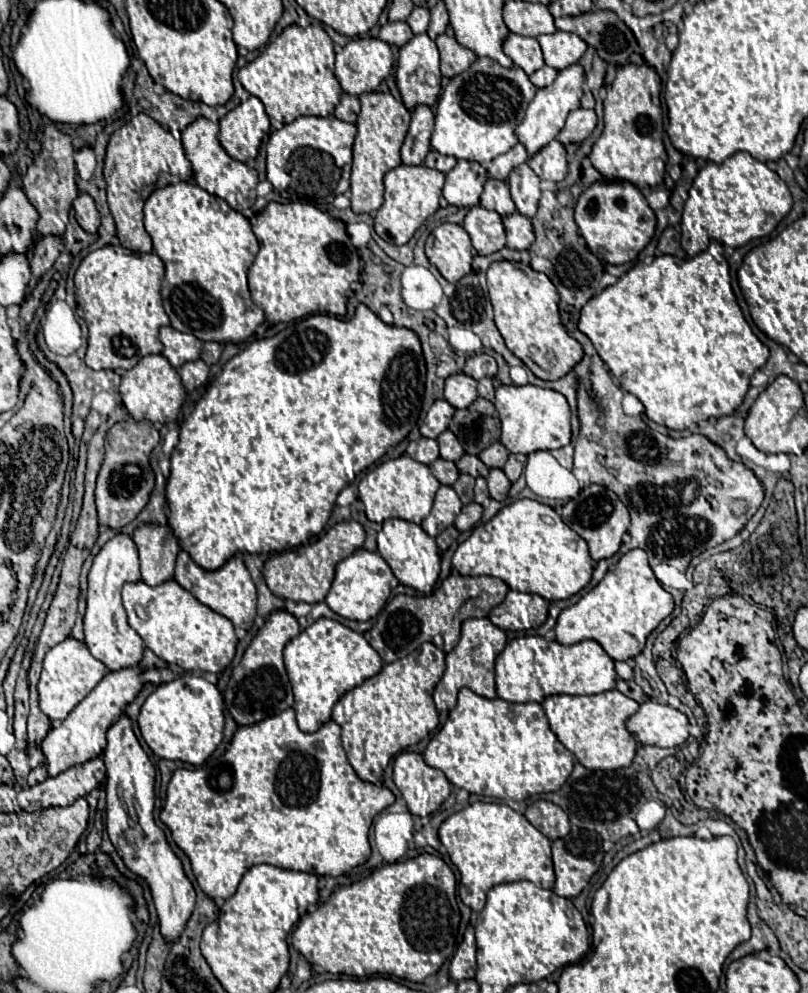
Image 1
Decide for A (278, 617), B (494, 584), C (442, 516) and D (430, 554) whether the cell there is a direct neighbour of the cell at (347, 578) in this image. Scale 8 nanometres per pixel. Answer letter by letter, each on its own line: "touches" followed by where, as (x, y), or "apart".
A: apart
B: touches (381, 608)
C: apart
D: touches (387, 565)

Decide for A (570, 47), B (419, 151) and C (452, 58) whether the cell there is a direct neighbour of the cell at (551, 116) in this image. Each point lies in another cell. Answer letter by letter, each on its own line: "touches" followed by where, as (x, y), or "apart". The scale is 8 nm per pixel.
A: touches (568, 65)
B: apart
C: apart

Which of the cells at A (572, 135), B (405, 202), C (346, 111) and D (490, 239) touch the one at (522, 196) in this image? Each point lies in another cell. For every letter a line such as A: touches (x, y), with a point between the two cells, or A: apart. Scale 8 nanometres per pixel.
A: apart
B: apart
C: apart
D: apart

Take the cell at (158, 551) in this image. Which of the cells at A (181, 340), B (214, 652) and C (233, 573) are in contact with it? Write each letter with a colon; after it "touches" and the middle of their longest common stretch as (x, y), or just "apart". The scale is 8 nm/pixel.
A: apart
B: touches (157, 584)
C: touches (174, 563)

